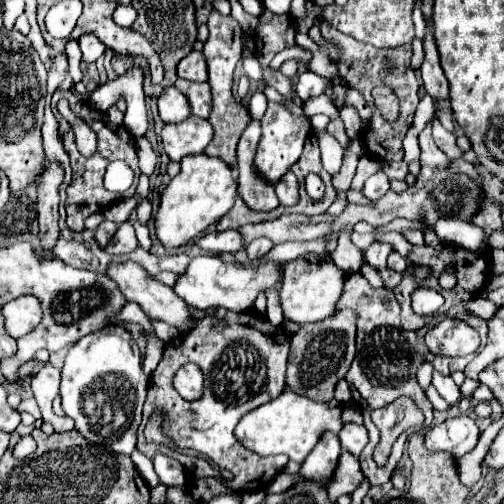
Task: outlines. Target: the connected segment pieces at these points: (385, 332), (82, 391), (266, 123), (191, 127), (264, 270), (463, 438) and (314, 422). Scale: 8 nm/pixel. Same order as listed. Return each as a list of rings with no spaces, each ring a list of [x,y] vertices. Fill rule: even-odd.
[[[353,273],[345,279],[344,289],[338,303],[338,309],[350,307],[356,311],[358,315],[358,337],[356,337],[356,359],[346,375],[348,385],[352,387],[352,391],[358,391],[358,403],[362,405],[362,413],[364,413],[364,425],[370,433],[370,443],[364,447],[360,459],[362,471],[368,473],[370,481],[388,481],[388,469],[390,467],[378,467],[372,459],[372,451],[378,445],[380,440],[380,432],[378,427],[372,423],[370,413],[378,407],[390,405],[394,399],[406,395],[410,399],[416,401],[416,405],[420,407],[420,411],[424,413],[424,427],[430,427],[432,423],[432,403],[426,399],[426,395],[422,395],[418,383],[416,383],[416,371],[422,363],[432,363],[434,369],[438,369],[442,375],[450,375],[452,369],[460,371],[466,365],[466,357],[458,357],[458,359],[442,359],[442,357],[434,357],[430,353],[426,353],[426,345],[424,345],[424,337],[408,337],[406,331],[400,325],[400,305],[394,297],[394,291],[384,291],[382,295],[372,295],[369,282],[361,274]]]
[[[110,325],[86,335],[80,343],[74,343],[66,355],[60,381],[62,409],[74,419],[76,431],[92,443],[102,443],[118,453],[130,455],[136,447],[136,429],[142,419],[146,389],[148,381],[140,367],[138,345],[130,331],[120,325]]]
[[[270,103],[270,107],[262,117],[262,139],[258,143],[258,153],[256,153],[256,167],[260,167],[260,173],[268,177],[270,183],[278,183],[278,179],[302,155],[302,147],[308,135],[310,135],[310,121],[306,117],[294,115],[278,103]]]
[[[190,115],[180,123],[166,123],[162,129],[162,147],[172,161],[180,161],[184,155],[196,155],[212,141],[214,129],[208,119]]]
[[[204,255],[204,257],[194,257],[192,263],[188,265],[186,273],[180,275],[178,283],[174,285],[176,295],[186,301],[194,309],[216,309],[224,307],[230,311],[244,311],[246,307],[252,307],[256,301],[256,295],[260,291],[266,291],[278,281],[278,267],[280,263],[266,263],[260,267],[250,267],[250,261],[244,261],[242,267],[224,263],[220,257],[214,255]]]
[[[468,415],[450,417],[444,423],[438,423],[424,431],[426,449],[432,453],[452,453],[456,459],[466,455],[478,443],[478,425]]]
[[[292,389],[282,391],[276,399],[264,403],[260,409],[250,411],[240,419],[236,427],[236,439],[256,451],[258,455],[278,455],[284,453],[292,461],[302,463],[308,453],[314,449],[314,445],[320,441],[322,433],[332,431],[338,433],[342,429],[342,403],[332,399],[332,401],[314,401],[306,395],[298,395]]]

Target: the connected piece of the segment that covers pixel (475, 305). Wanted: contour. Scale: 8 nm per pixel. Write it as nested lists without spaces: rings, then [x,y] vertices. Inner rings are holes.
[[[474,297],[474,299],[470,299],[468,305],[466,305],[466,309],[468,309],[472,315],[482,317],[482,319],[488,319],[488,317],[492,317],[492,313],[498,311],[498,307],[496,307],[492,301],[482,299],[482,297]]]

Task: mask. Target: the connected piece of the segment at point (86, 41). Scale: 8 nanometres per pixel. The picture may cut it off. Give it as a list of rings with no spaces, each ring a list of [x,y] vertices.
[[[82,35],[78,39],[80,49],[82,49],[82,61],[84,63],[94,63],[102,53],[104,53],[104,43],[100,43],[100,39],[96,39],[96,35]]]

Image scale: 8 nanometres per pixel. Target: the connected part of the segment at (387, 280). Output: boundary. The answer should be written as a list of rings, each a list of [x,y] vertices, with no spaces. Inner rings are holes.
[[[380,269],[378,271],[380,273],[380,277],[384,277],[384,287],[390,287],[390,289],[394,289],[396,287],[396,283],[400,283],[402,281],[402,273],[398,273],[398,271],[392,271],[392,269]]]

